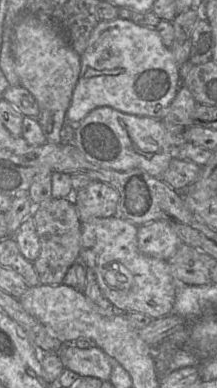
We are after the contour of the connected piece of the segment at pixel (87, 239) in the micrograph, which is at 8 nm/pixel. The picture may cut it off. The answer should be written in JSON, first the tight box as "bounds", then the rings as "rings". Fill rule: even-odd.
{"bounds":[80,216,179,319],"rings":[[[118,216],[93,218],[84,222],[81,232],[80,258],[93,271],[102,294],[114,305],[118,312],[138,312],[146,314],[152,319],[161,318],[171,313],[179,283],[172,275],[167,261],[144,255],[139,250],[137,228],[138,226]],[[111,263],[123,265],[128,273],[128,282],[120,283],[117,288],[109,287],[104,279],[104,272]]]}

